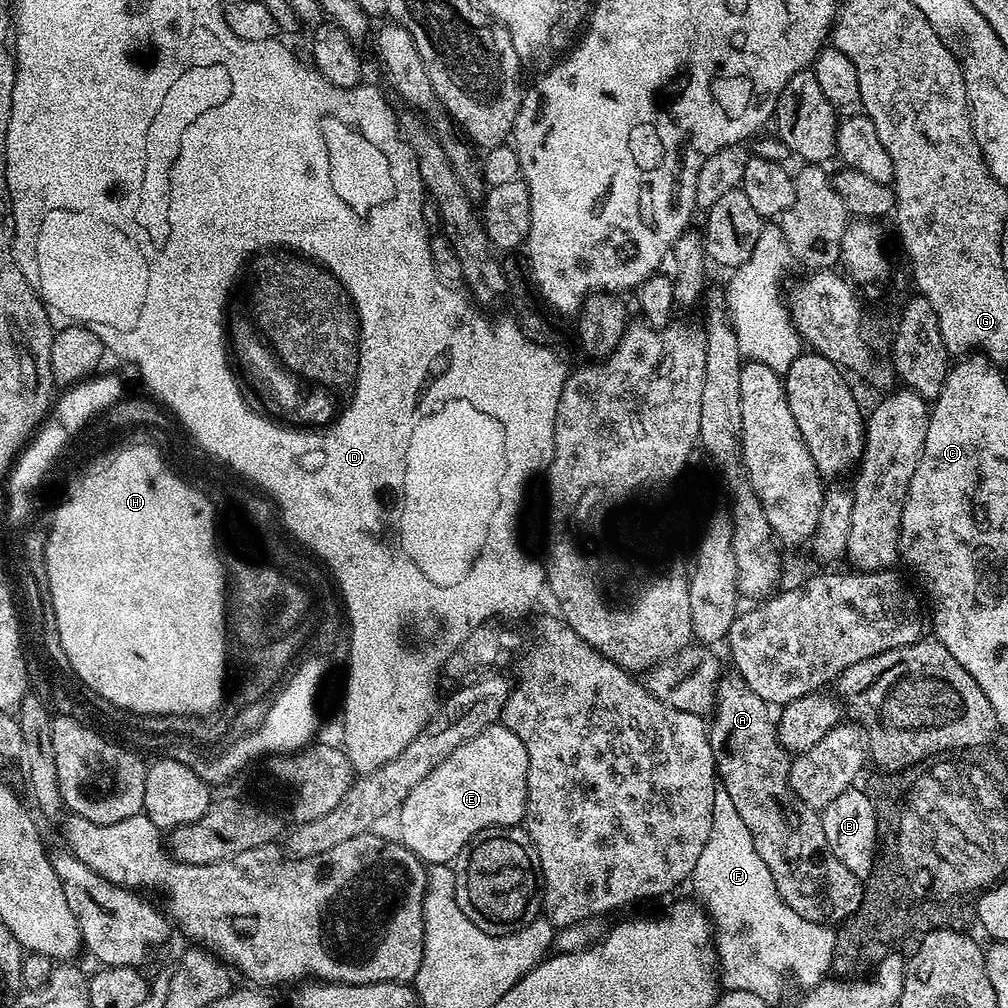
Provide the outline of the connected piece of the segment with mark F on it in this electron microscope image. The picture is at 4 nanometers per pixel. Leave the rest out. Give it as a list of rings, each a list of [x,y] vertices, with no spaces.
[[[717,787],[710,838],[706,842],[706,850],[702,850],[702,858],[698,858],[698,866],[690,874],[690,884],[696,887],[696,892],[700,895],[699,903],[712,921],[715,935],[720,935],[718,968],[722,973],[723,987],[733,992],[746,990],[746,994],[758,994],[762,1002],[776,1006],[784,996],[784,987],[792,984],[790,964],[784,964],[784,942],[772,942],[772,898],[766,898],[764,864],[757,859],[757,855],[750,830],[742,822],[733,799],[724,788]]]

